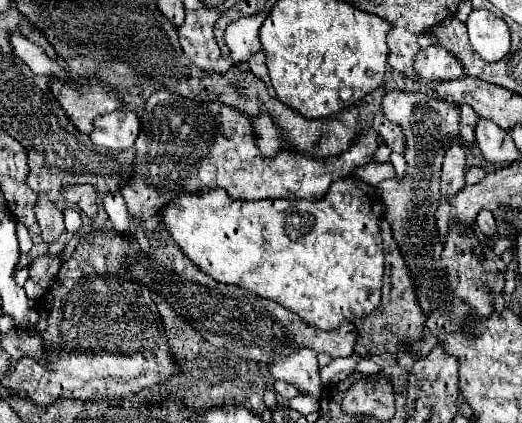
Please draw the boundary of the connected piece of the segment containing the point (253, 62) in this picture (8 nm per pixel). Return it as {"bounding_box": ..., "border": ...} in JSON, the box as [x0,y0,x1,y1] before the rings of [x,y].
{"bounding_box":[248,51,274,95],"border":[[[262,51],[254,53],[254,55],[248,59],[248,67],[250,67],[250,71],[252,71],[256,77],[262,77],[262,79],[264,79],[264,83],[266,83],[270,95],[274,95],[274,89],[272,89],[272,85],[270,85],[268,67],[266,67],[266,63],[264,63],[264,53],[262,53]]]}

